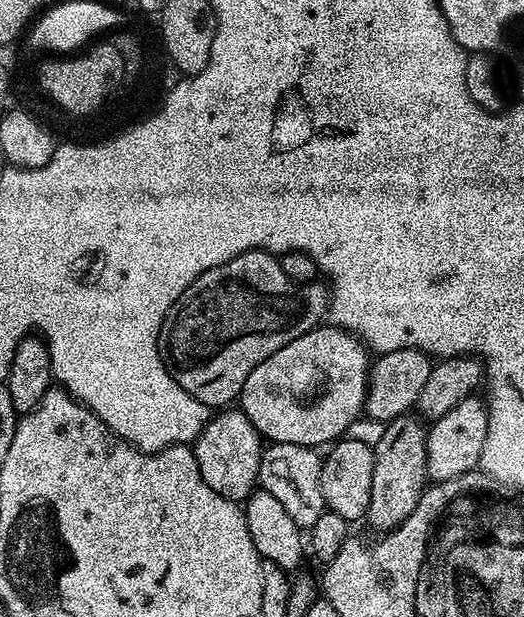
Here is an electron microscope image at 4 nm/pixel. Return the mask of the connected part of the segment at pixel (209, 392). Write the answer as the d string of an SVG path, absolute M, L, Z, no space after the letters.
M243 252L235 256L230 262L226 262L222 266L214 266L210 270L206 270L206 274L202 274L192 283L192 285L184 291L178 298L178 302L170 311L164 320L164 325L160 331L160 359L168 367L168 372L174 378L174 382L178 382L178 386L182 386L182 390L186 390L186 394L190 394L198 402L202 402L210 410L220 410L231 402L239 401L242 386L246 386L246 378L250 378L254 366L266 362L266 358L270 358L270 354L274 354L278 350L282 350L282 346L286 346L290 342L294 342L294 338L298 338L302 334L306 334L312 328L321 327L322 321L328 316L328 302L330 292L323 283L313 282L310 284L296 284L286 276L286 270L282 270L279 259L271 252Z

